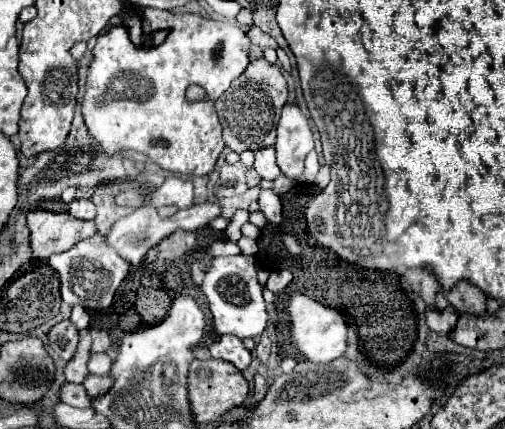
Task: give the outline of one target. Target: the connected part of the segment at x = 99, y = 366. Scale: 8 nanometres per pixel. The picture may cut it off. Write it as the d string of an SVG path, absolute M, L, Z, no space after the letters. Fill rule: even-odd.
M100 352L100 354L92 354L90 360L88 360L88 370L90 374L96 374L96 376L102 376L102 374L108 374L112 368L112 360L106 352Z

